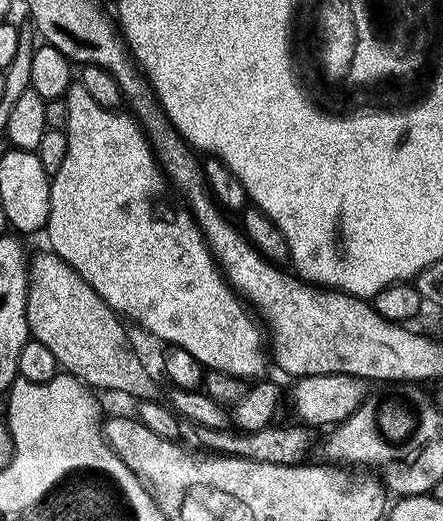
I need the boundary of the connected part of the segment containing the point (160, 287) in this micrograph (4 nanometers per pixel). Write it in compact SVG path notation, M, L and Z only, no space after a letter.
M79 83L71 85L63 98L70 114L70 123L66 130L68 142L66 143L66 159L62 159L62 167L58 167L58 171L51 174L50 177L52 186L50 187L50 215L46 226L47 248L58 254L66 263L70 263L70 267L74 267L74 271L78 271L78 275L82 275L82 279L86 279L86 283L90 283L90 287L94 287L94 291L98 291L100 298L117 315L129 322L131 322L130 320L137 321L146 332L153 333L158 340L169 341L167 343L169 346L182 351L190 351L190 355L194 355L194 359L198 359L198 363L204 366L205 370L213 369L241 379L263 378L265 376L264 368L270 365L270 357L266 352L265 330L240 294L225 281L224 274L220 272L216 258L213 257L207 243L204 242L202 231L196 226L196 220L192 218L192 214L188 212L187 208L181 207L179 204L176 206L168 198L170 182L160 169L160 164L156 161L156 152L152 150L152 144L149 143L144 130L140 128L140 122L132 116L131 112L113 111L102 107L90 96L90 91L86 91L86 87Z

